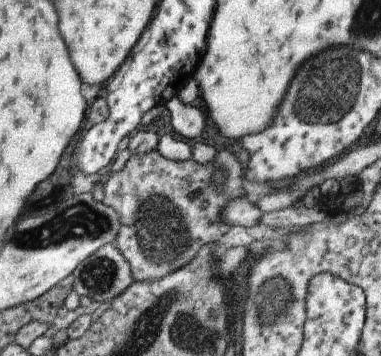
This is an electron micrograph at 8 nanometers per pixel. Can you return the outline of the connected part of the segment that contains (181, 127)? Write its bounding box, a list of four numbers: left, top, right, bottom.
[166,95,208,140]

